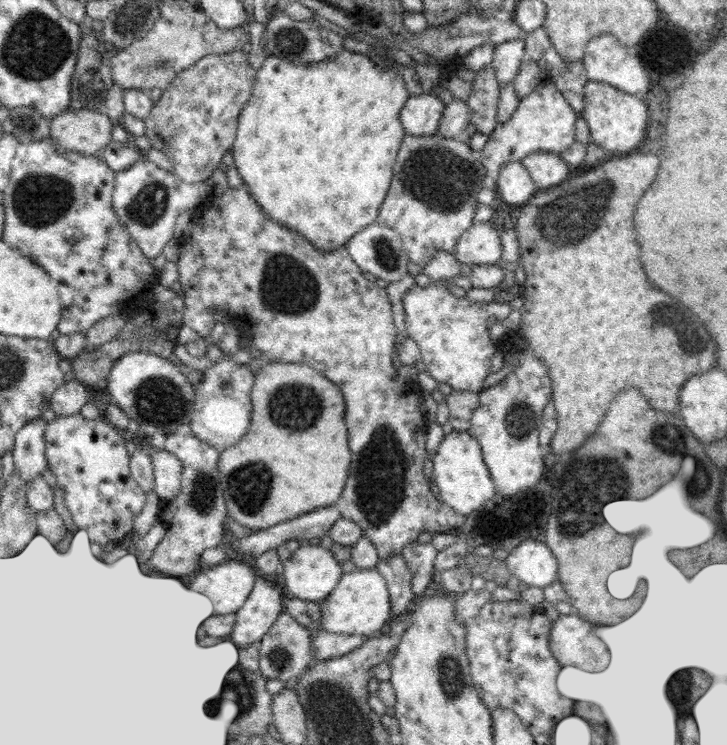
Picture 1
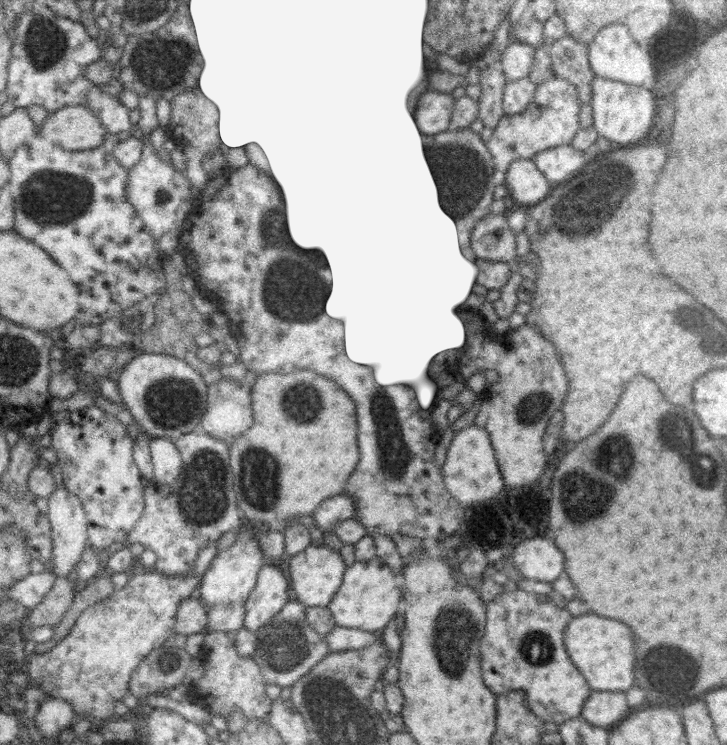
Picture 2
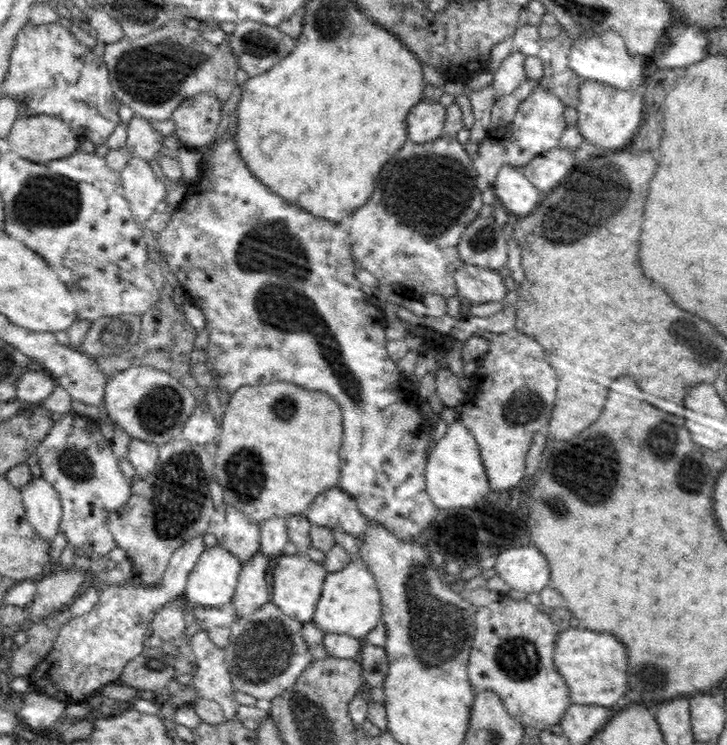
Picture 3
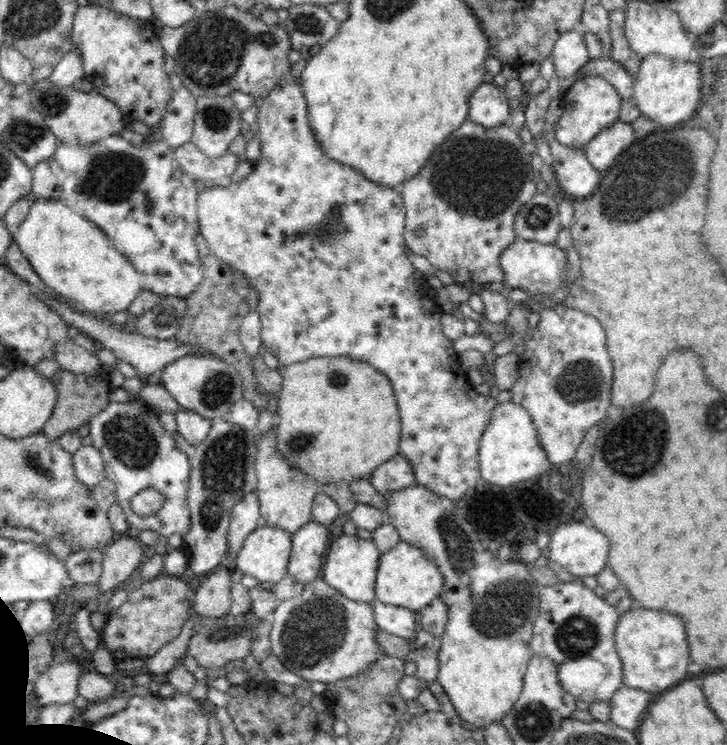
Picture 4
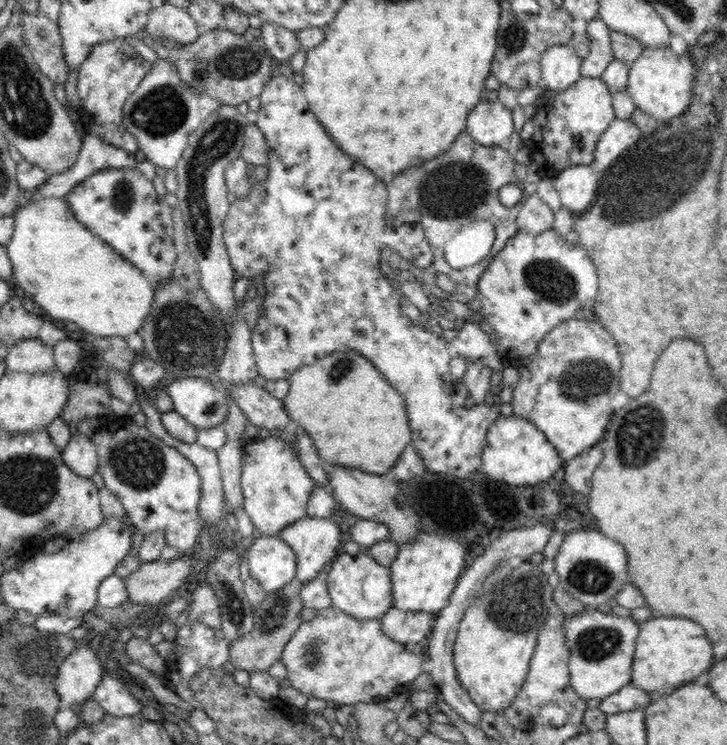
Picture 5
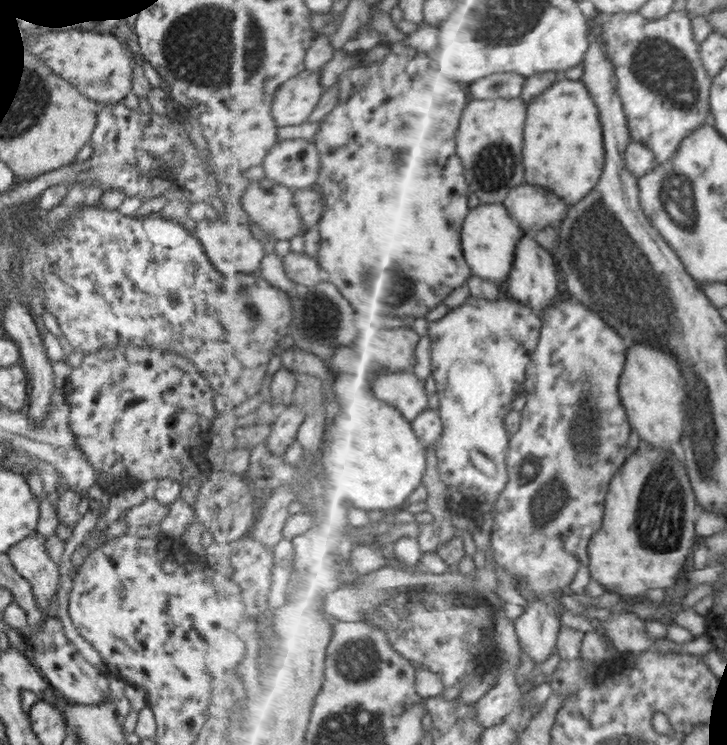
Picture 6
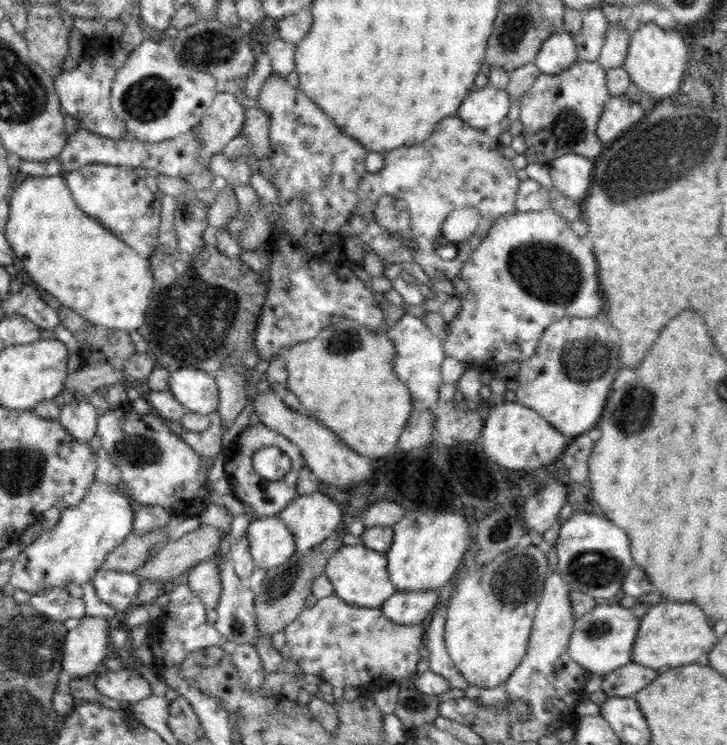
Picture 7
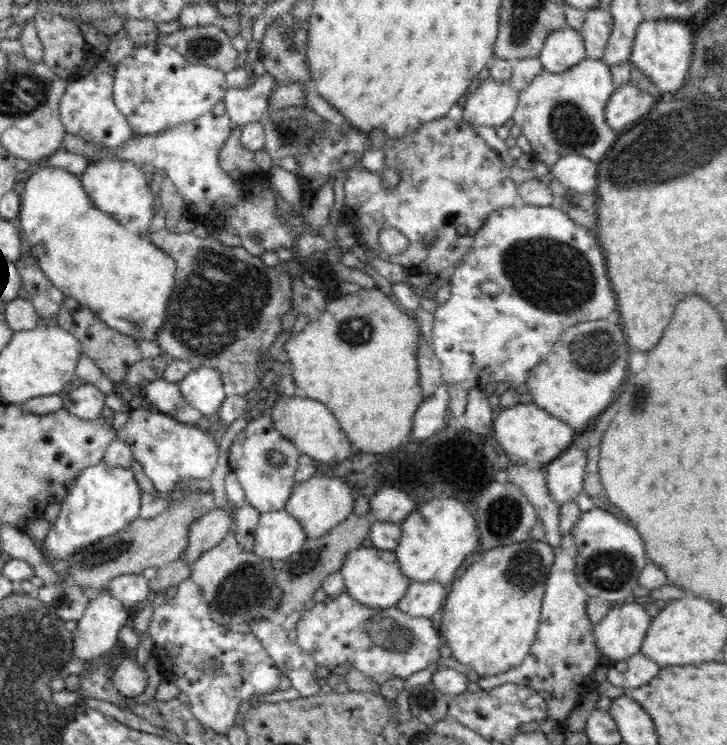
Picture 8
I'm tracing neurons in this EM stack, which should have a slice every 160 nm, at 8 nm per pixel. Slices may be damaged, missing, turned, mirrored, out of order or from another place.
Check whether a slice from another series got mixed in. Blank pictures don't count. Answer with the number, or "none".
6

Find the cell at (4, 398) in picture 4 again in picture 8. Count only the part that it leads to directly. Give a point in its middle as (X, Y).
(41, 361)

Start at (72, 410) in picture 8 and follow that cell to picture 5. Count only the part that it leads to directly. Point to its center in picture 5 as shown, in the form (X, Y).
(80, 455)

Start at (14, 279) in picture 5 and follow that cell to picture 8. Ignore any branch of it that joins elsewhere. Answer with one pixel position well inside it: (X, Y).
(88, 255)

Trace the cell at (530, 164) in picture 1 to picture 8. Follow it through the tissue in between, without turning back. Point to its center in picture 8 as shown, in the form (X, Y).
(627, 105)

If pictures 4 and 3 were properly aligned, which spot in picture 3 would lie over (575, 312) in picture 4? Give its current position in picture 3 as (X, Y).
(527, 329)

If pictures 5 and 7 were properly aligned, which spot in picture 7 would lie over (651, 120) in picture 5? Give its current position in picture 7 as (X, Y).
(639, 107)

